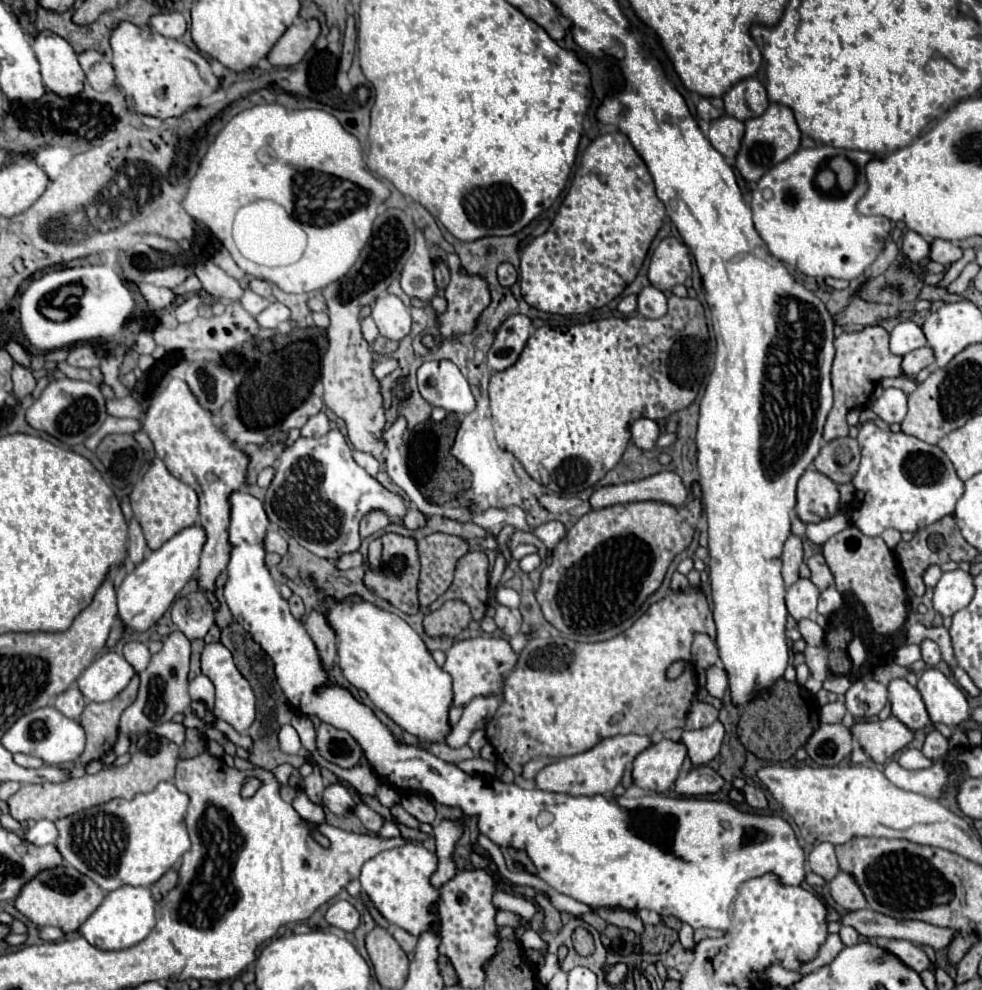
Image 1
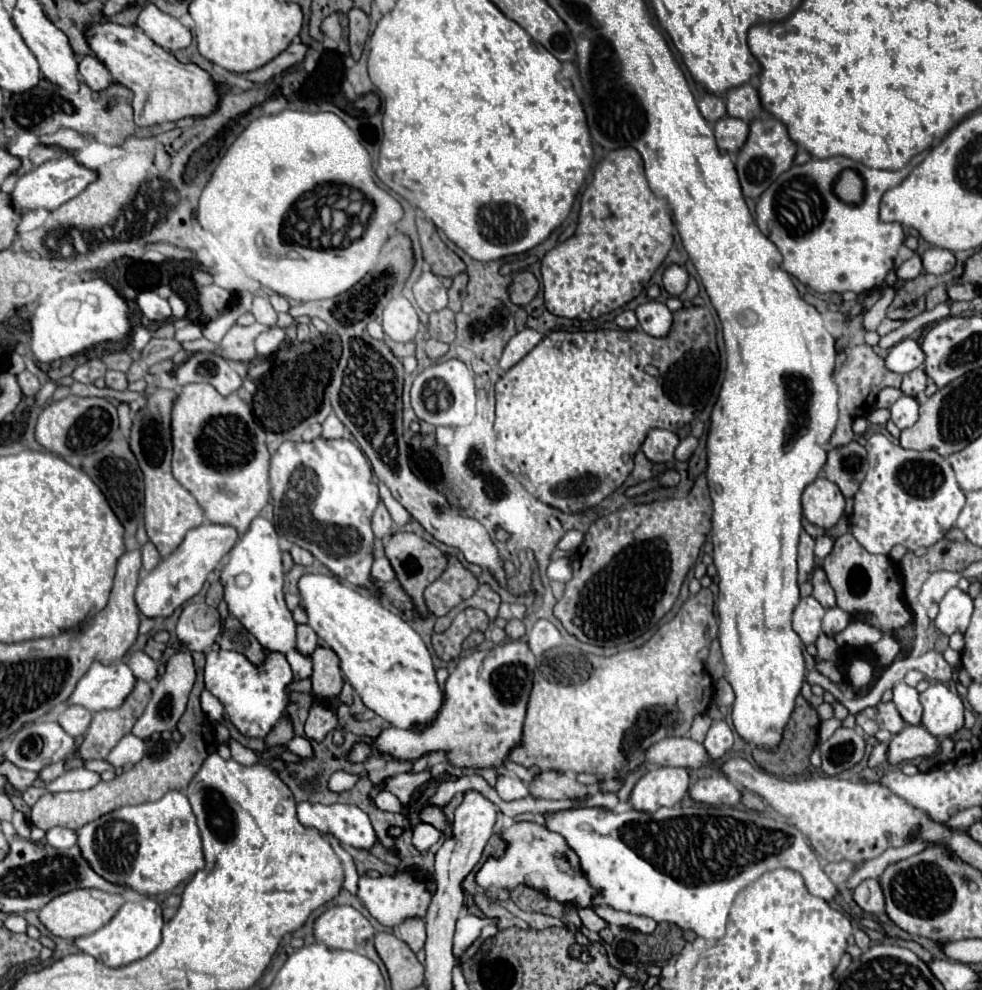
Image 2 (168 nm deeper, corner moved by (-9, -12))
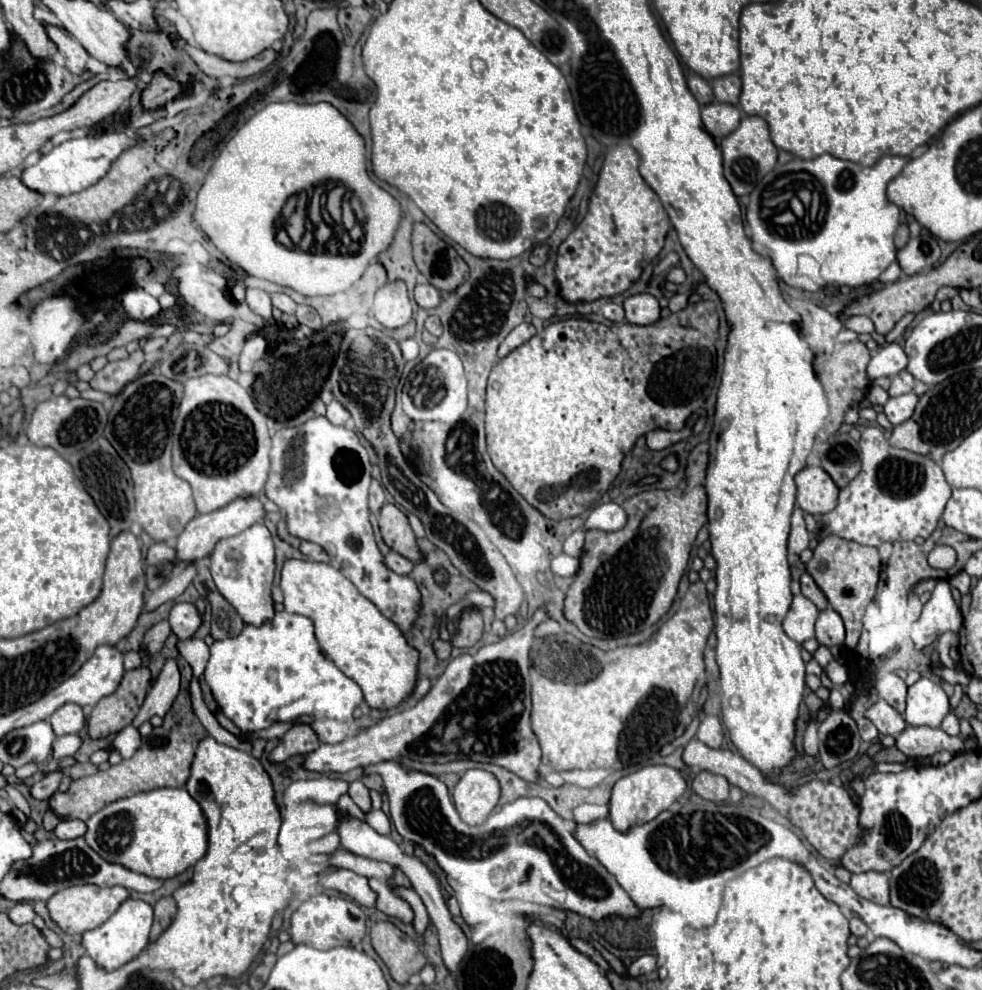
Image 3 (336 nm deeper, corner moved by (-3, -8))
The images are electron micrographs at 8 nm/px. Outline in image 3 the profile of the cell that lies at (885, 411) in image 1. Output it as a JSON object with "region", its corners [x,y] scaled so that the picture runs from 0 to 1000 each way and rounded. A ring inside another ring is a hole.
{"region":[[[925,396],[925,398],[919,398],[919,400],[912,400],[912,402],[906,402],[902,408],[900,408],[900,418],[904,420],[904,424],[912,430],[912,428],[919,428],[923,426],[931,412],[933,412],[933,406],[935,406],[935,400],[931,396]]]}

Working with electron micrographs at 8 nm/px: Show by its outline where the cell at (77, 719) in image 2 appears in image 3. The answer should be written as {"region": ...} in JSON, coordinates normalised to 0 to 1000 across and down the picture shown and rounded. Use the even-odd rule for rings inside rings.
{"region":[[[65,711],[51,723],[49,729],[53,731],[57,743],[67,743],[67,741],[79,741],[86,735],[88,725],[79,711]]]}

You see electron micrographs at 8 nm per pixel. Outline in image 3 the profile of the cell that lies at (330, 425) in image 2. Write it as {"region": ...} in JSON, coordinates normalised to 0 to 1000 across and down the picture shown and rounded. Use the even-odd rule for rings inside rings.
{"region":[[[338,404],[334,408],[334,416],[332,416],[332,422],[338,426],[338,428],[356,428],[356,416],[344,406],[344,404]]]}

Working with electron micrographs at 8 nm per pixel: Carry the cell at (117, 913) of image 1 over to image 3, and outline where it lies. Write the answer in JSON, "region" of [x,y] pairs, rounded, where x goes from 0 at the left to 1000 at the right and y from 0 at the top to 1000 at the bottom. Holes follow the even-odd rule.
{"region":[[[128,909],[124,911],[124,915],[100,937],[96,937],[94,941],[86,941],[84,943],[84,956],[88,958],[90,966],[104,976],[108,982],[120,980],[122,976],[130,974],[132,970],[141,968],[141,964],[149,958],[151,954],[151,943],[155,937],[155,915],[145,911],[145,909]]]}

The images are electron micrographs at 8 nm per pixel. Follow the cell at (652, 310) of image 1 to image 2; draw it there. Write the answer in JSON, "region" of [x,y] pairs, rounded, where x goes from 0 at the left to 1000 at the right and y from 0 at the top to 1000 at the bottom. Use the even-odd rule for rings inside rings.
{"region":[[[660,303],[648,311],[652,331],[662,339],[678,339],[684,329],[684,315],[670,303]]]}

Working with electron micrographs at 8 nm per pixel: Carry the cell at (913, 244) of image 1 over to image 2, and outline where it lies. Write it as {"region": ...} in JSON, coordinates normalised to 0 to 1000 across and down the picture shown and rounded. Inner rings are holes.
{"region":[[[931,257],[927,263],[923,263],[923,265],[912,273],[912,277],[914,277],[916,283],[931,283],[931,281],[937,279],[939,275],[941,275],[941,271],[939,271],[939,259],[937,259],[937,257]]]}

